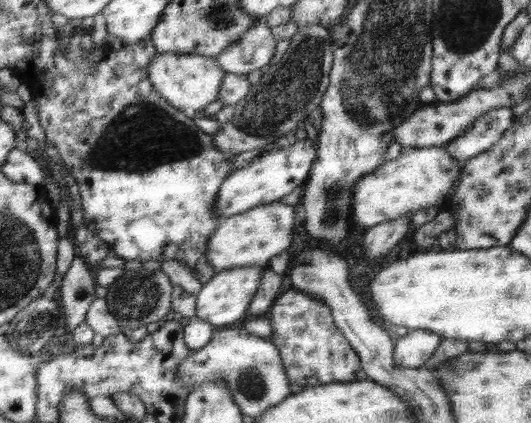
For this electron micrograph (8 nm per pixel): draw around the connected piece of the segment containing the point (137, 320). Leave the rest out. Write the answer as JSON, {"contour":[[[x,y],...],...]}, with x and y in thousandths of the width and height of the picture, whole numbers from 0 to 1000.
{"contour":[[[239,638],[230,655],[202,676],[198,714],[207,728],[207,740],[222,752],[230,780],[262,775],[320,752],[324,745],[322,686],[326,678],[320,660],[305,638],[269,638],[258,648],[254,641]]]}

